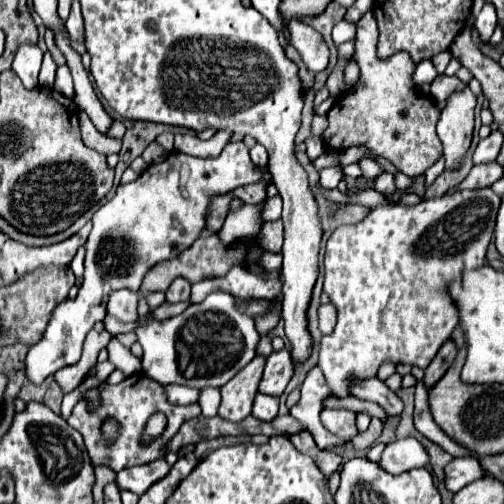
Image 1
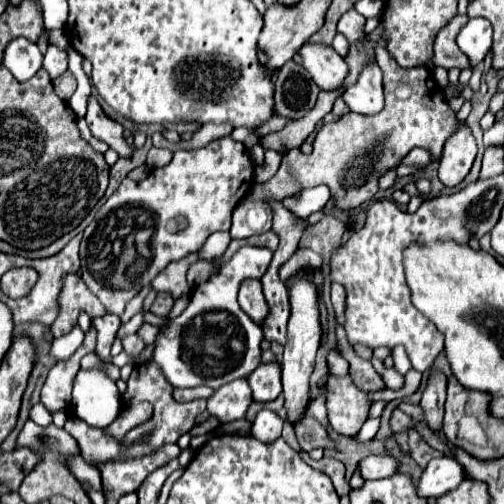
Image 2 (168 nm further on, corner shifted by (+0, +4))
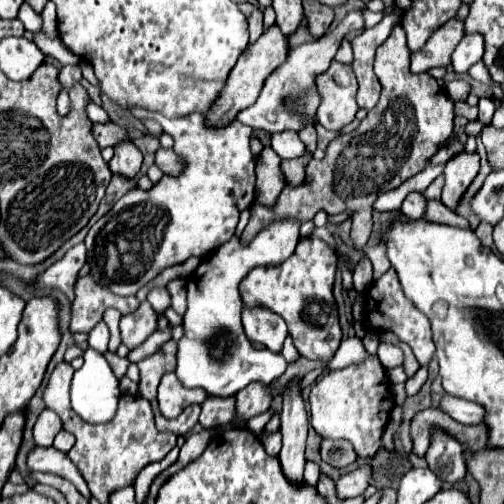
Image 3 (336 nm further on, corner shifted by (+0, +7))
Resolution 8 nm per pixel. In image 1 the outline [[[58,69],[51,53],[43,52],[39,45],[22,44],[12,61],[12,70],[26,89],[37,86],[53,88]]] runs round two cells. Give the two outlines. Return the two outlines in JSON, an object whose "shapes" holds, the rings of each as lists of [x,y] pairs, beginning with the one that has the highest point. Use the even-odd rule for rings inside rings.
{"shapes":[[[[22,44],[17,48],[12,61],[12,70],[21,79],[26,89],[38,86],[38,75],[43,65],[44,52],[39,45]]],[[[48,50],[44,53],[42,61],[43,65],[38,75],[38,86],[53,88],[58,66]]]]}

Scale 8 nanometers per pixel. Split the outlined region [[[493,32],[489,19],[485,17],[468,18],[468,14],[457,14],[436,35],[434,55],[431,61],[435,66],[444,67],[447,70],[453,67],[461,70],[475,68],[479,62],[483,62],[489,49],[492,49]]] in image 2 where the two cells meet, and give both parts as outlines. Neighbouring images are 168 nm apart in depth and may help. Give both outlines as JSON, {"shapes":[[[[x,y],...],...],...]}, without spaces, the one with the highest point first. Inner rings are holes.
{"shapes":[[[[457,14],[456,17],[436,35],[434,55],[431,59],[435,66],[444,67],[447,70],[453,67],[458,67],[458,69],[461,70],[471,68],[469,57],[463,54],[463,51],[459,49],[456,41],[457,34],[461,29],[465,28],[467,22],[468,14]]],[[[485,17],[468,18],[464,29],[457,34],[457,45],[464,55],[469,57],[471,68],[475,68],[479,62],[483,62],[489,49],[492,49],[493,27],[489,19]]]]}

